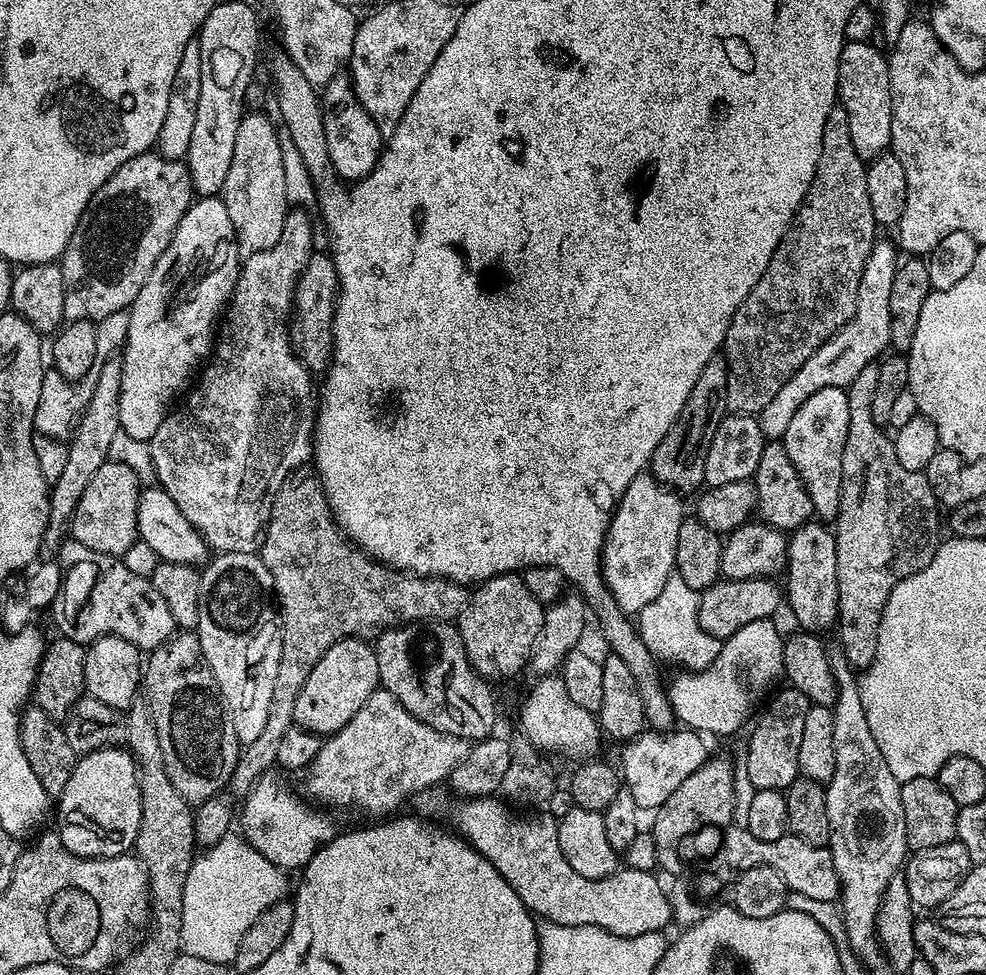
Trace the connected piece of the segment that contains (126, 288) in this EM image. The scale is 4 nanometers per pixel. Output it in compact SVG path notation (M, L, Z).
M156 150L138 154L130 158L130 162L122 162L122 166L118 166L118 170L114 170L108 181L92 195L92 201L86 206L58 261L66 290L65 321L99 322L115 311L131 308L134 298L138 298L138 290L142 290L146 278L150 278L150 270L154 270L158 258L162 258L178 222L182 222L193 202L192 179L187 163L167 160Z

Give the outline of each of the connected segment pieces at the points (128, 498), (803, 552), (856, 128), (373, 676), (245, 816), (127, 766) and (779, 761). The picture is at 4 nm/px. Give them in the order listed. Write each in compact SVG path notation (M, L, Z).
M109 459L98 466L98 474L90 478L82 498L72 515L71 539L82 542L98 554L110 554L123 558L126 550L138 539L138 502L142 491L142 480L128 464Z
M809 522L788 536L786 604L792 607L792 616L803 631L820 634L823 628L831 629L835 625L838 610L837 570L836 538L831 527L820 522Z
M869 42L845 43L838 62L838 104L846 110L846 118L850 118L850 139L858 155L866 162L885 155L892 142L892 95L888 58L883 51Z
M351 636L345 640L334 642L322 658L310 670L310 678L306 678L306 686L298 690L298 702L294 702L293 725L310 730L321 738L333 736L338 730L366 706L366 702L380 688L378 674L378 658L375 647L369 641Z
M275 771L266 773L247 796L243 797L244 809L238 812L238 828L254 850L258 850L278 867L285 870L303 869L319 848L338 835L338 827L327 811L309 802L296 792Z
M120 746L100 748L92 753L81 755L70 774L70 782L66 782L66 790L62 790L62 794L58 797L58 804L60 804L60 825L58 825L58 831L62 838L62 846L66 846L66 850L86 858L110 858L111 856L122 856L131 853L138 838L138 826L142 822L142 798L140 797L140 787L138 786L136 759L132 757L131 752Z
M784 686L770 700L763 705L759 713L761 716L755 717L756 729L748 740L748 753L742 756L742 763L746 766L746 774L750 774L750 782L756 790L787 790L800 776L798 749L802 743L802 729L806 723L810 701L806 694L802 694L802 690L791 686Z

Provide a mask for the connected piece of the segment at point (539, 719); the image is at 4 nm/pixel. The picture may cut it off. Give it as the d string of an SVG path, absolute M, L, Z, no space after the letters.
M559 675L542 676L535 682L537 684L529 690L520 708L523 739L544 754L561 752L564 756L580 756L576 758L595 757L602 741L597 713L582 710L582 706L576 705L566 694L566 686L560 681Z

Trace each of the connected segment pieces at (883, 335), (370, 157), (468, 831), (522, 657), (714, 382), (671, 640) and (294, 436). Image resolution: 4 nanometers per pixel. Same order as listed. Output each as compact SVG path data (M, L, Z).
M880 238L872 245L862 272L862 282L859 283L854 318L850 318L846 326L842 326L824 345L814 350L814 354L802 362L790 382L786 382L786 386L782 386L782 390L778 390L778 394L774 394L774 398L770 398L770 403L758 414L765 441L783 441L786 426L790 426L794 414L798 414L798 408L802 402L806 402L806 398L810 398L810 394L818 394L818 390L827 388L847 389L848 384L858 378L865 366L879 361L885 355L890 345L890 290L894 287L894 274L898 265L898 248L893 241L892 244Z
M338 74L330 83L323 85L322 115L332 171L345 182L355 182L370 174L382 151L382 137L374 118L370 118L358 102L347 75Z
M433 786L425 792L416 793L414 805L416 804L417 809L415 808L415 811L421 817L431 818L436 822L449 820L453 824L451 827L455 835L467 840L474 850L478 850L478 854L482 854L482 858L486 858L486 862L490 862L490 866L494 866L498 874L502 874L502 878L510 882L514 894L518 894L518 898L522 898L524 905L541 921L562 926L598 926L602 930L610 930L619 936L664 932L667 924L673 923L668 892L655 880L657 877L653 873L624 866L606 878L597 880L582 878L582 874L578 874L578 870L573 870L570 862L562 858L562 846L558 846L558 822L552 816L547 814L519 816L518 813L511 812L511 810L516 810L509 807L503 799L492 796L453 798L447 791L444 793L444 790L443 787Z
M501 572L483 581L469 595L468 605L462 610L458 621L462 646L472 663L472 669L492 682L516 676L523 668L527 669L536 639L544 625L544 610L545 605L530 594L523 575Z
M723 355L712 356L710 362L702 366L702 374L698 374L698 382L694 382L694 390L690 390L690 398L686 398L686 406L682 406L674 426L666 430L666 438L662 438L662 442L658 442L654 450L650 461L652 475L659 484L665 484L677 494L695 493L704 484L706 450L710 450L714 430L718 430L729 411L726 398L727 377L728 367Z
M673 574L662 586L662 594L650 602L638 614L638 635L642 642L656 657L657 661L669 660L672 664L680 664L681 669L699 674L704 668L710 666L718 658L722 651L722 642L717 636L706 634L706 630L700 628L698 622L698 606L700 605L700 593L690 590L682 578Z
M292 210L289 211L286 222L282 226L282 234L270 250L262 250L249 253L240 269L240 277L236 280L236 285L232 291L232 299L228 302L228 307L222 316L222 323L218 328L218 335L214 340L214 347L210 353L210 359L203 365L198 379L195 381L196 389L183 397L184 405L180 409L169 411L168 416L158 426L154 438L150 441L152 451L153 470L155 479L159 487L164 489L170 498L174 498L178 510L186 514L186 522L194 526L202 534L202 538L208 543L209 549L221 552L237 552L238 554L250 554L251 552L259 553L261 545L261 536L268 522L268 515L272 509L274 498L282 486L282 482L293 472L303 469L304 463L309 463L312 455L312 437L316 434L316 410L318 407L318 392L314 387L312 389L313 375L308 368L296 357L292 350L290 337L290 317L292 314L292 299L296 296L296 283L306 266L306 262L313 254L314 245L312 245L312 220L307 211Z

